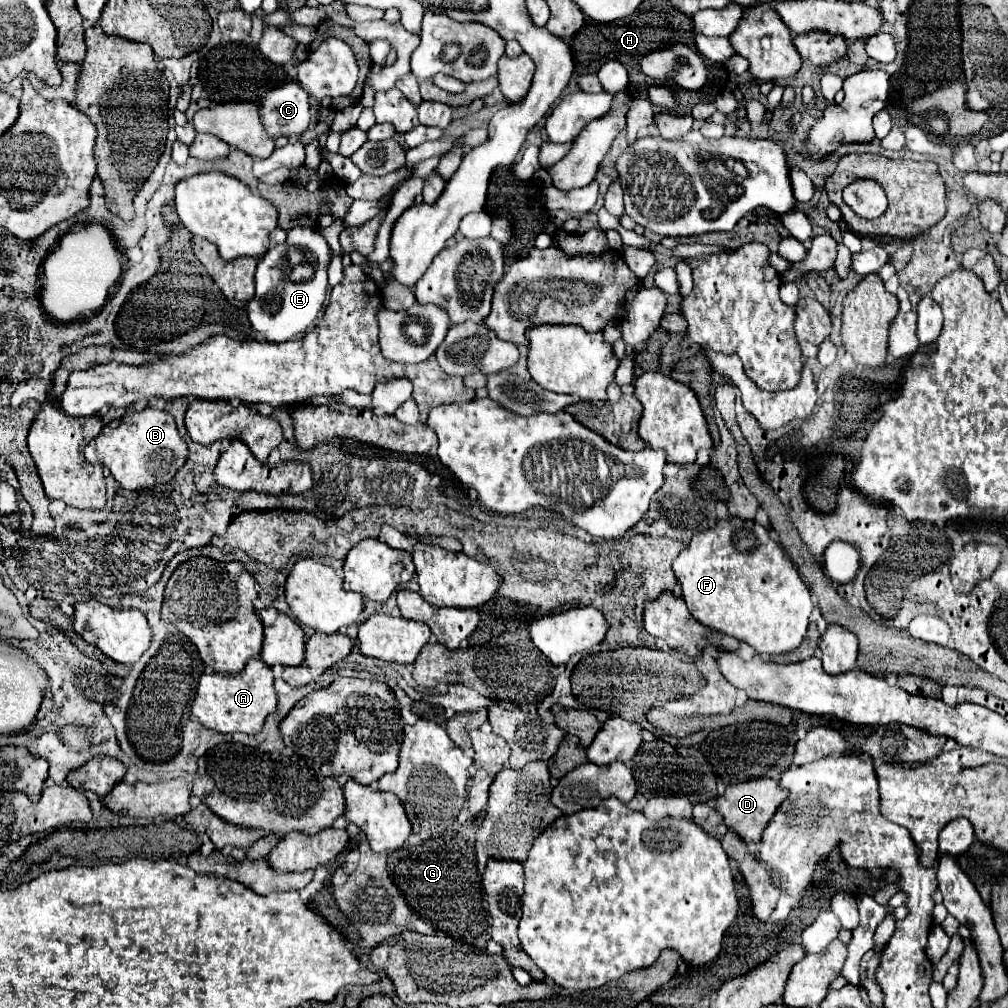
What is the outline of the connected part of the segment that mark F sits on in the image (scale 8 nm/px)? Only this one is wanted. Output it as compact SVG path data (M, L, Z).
M739 517L719 521L715 529L701 531L691 539L689 547L673 561L673 571L683 587L685 603L699 623L745 641L757 653L779 655L801 645L809 625L809 613L813 609L811 593L783 547L771 539L769 531L761 523Z

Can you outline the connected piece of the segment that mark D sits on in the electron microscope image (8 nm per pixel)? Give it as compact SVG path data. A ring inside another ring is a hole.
M759 777L759 779L728 785L725 795L719 797L715 805L717 805L717 811L723 815L727 827L733 827L745 839L747 849L751 853L757 853L759 839L767 823L771 821L771 815L775 815L775 811L779 809L779 803L783 803L785 799L787 799L787 789L779 787L779 783L769 777Z

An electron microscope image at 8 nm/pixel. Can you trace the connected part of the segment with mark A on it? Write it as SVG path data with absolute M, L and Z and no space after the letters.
M249 659L241 673L205 673L199 679L197 697L191 713L201 725L219 733L247 733L255 735L261 731L263 721L277 709L277 693L273 689L273 671L261 659Z

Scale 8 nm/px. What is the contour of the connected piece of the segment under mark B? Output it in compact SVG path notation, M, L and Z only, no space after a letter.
M145 407L143 411L129 411L107 423L101 433L87 443L83 453L87 461L107 467L125 489L141 489L171 481L173 475L185 465L189 449L177 431L173 415Z

